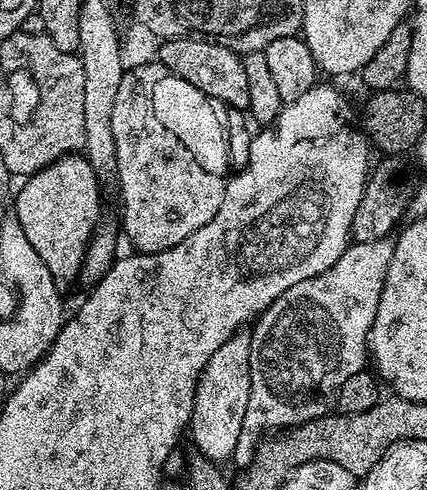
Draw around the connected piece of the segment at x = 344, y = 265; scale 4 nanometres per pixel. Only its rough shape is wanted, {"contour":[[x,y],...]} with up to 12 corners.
{"contour":[[394,238],[354,242],[250,335],[233,465],[367,365]]}

